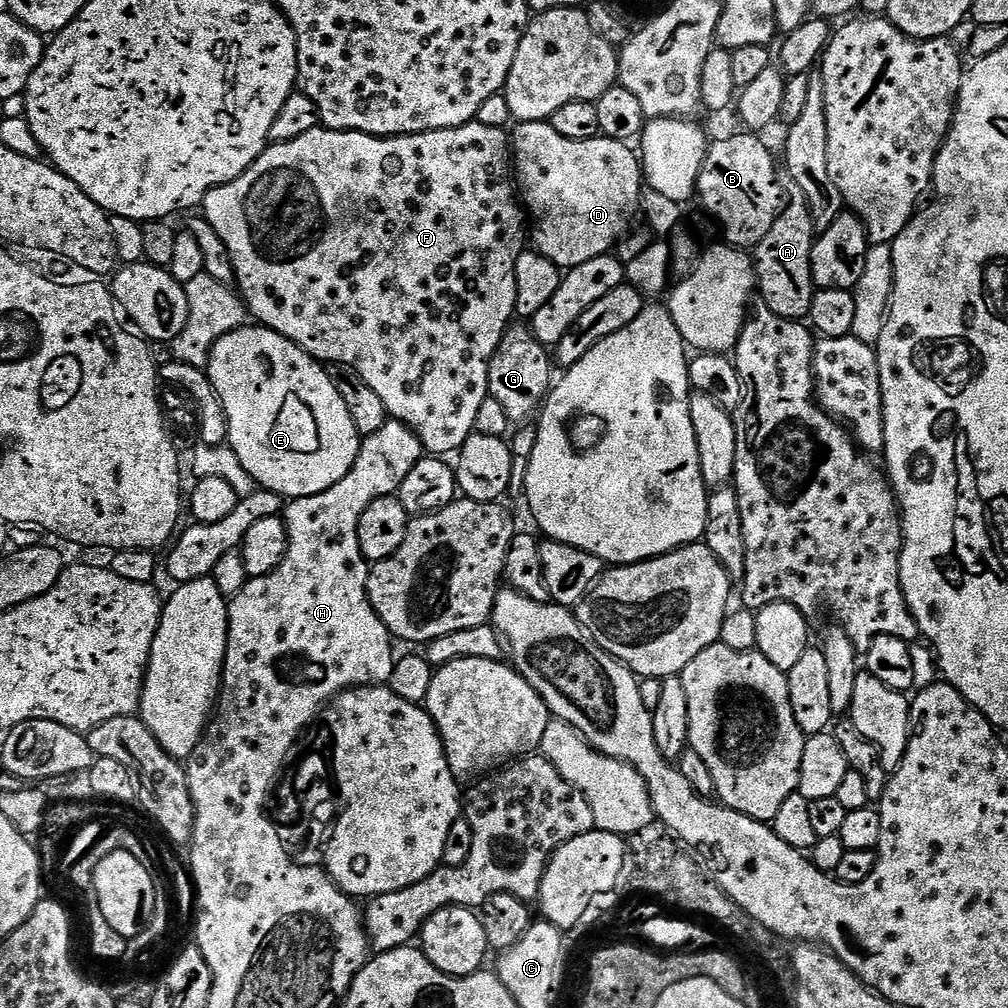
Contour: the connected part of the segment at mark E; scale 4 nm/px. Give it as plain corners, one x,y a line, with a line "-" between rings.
245,326
218,338
218,342
213,346
212,353
208,359
206,369
210,382
218,394
218,398
224,407
224,413
228,419
228,447
238,454
238,462
250,474
253,481
265,492
276,492
278,495
297,500
310,494
322,494
322,490
330,490
334,482
342,482
346,474
354,466
354,462
360,453
360,441
362,439
360,431
354,426
354,418
350,418
350,410
346,410
346,402
342,402
342,394
334,386
329,369
321,361
315,360
309,352
303,352
294,342
290,342
282,334
263,326

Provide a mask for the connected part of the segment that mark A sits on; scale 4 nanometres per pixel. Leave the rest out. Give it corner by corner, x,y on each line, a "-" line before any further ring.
795,199
783,205
774,226
770,226
770,234
755,245
755,283
758,296
764,299
763,307
774,310
782,318
803,321
818,290
812,280
812,246
818,235
818,224
803,199

